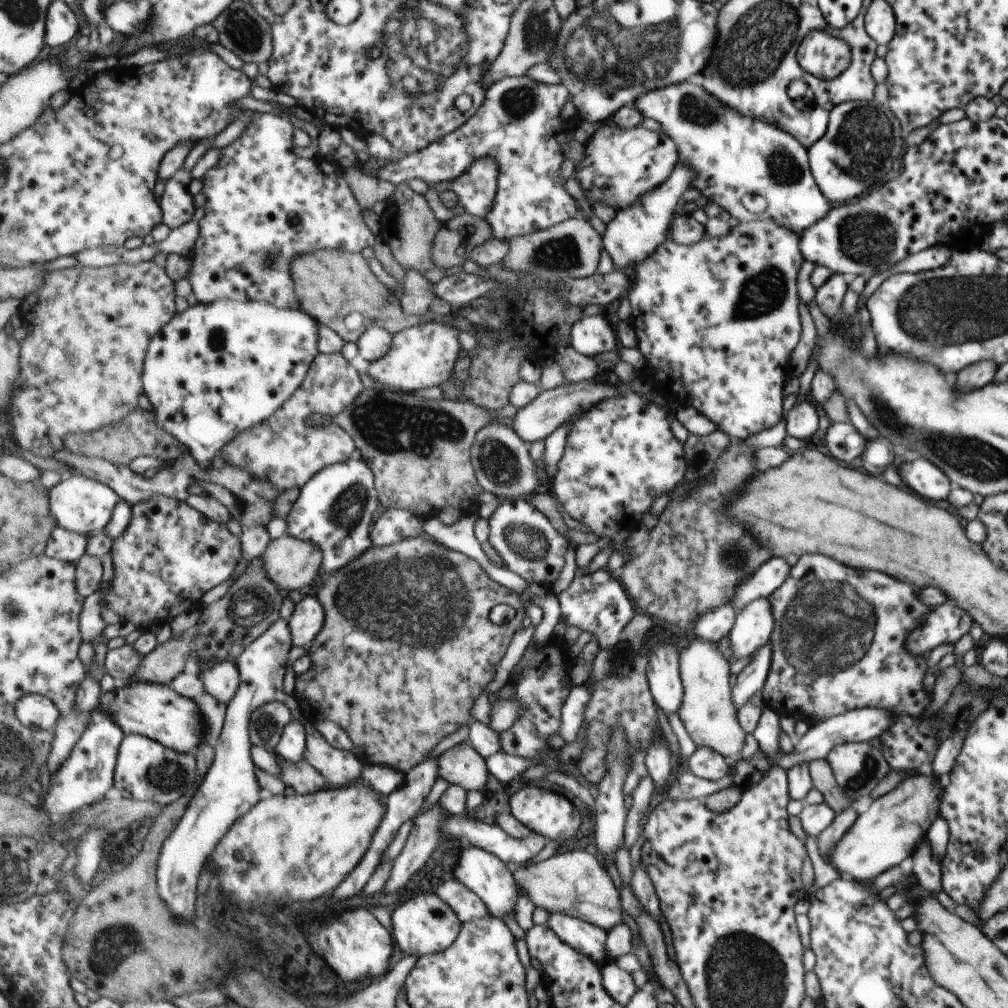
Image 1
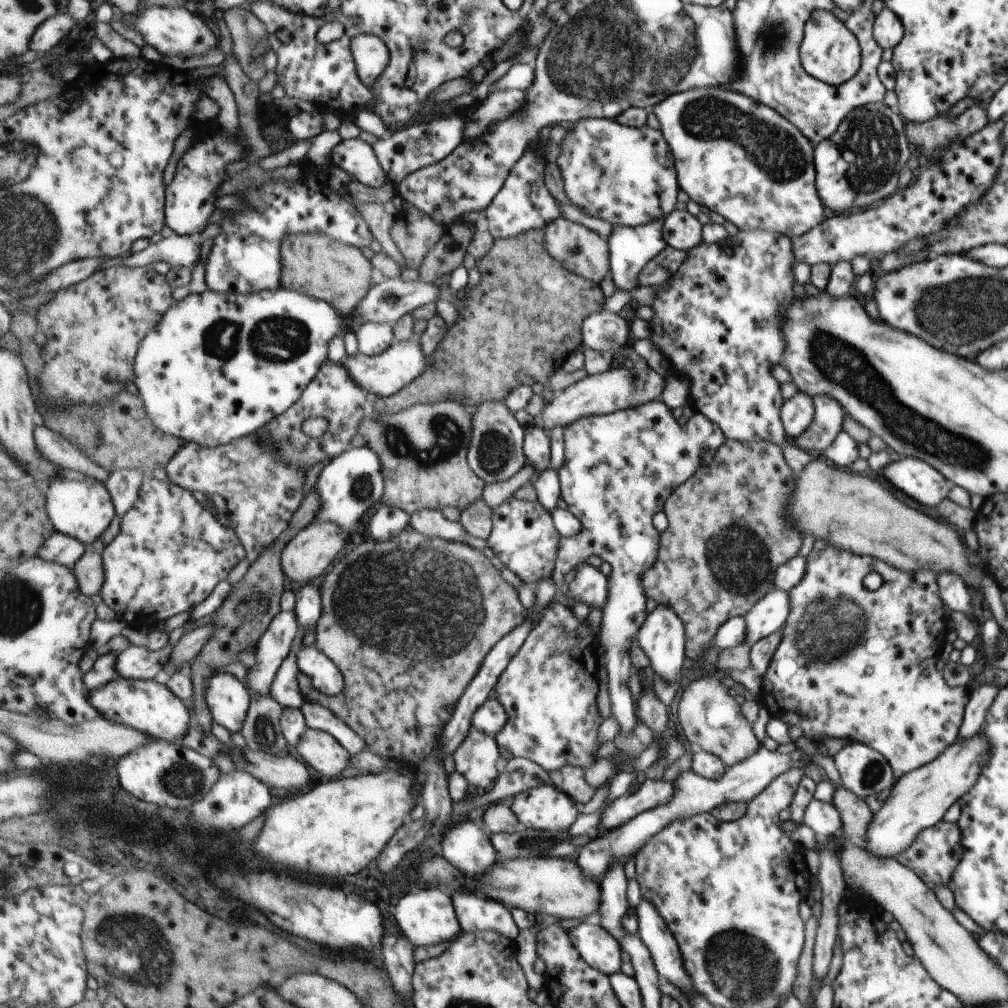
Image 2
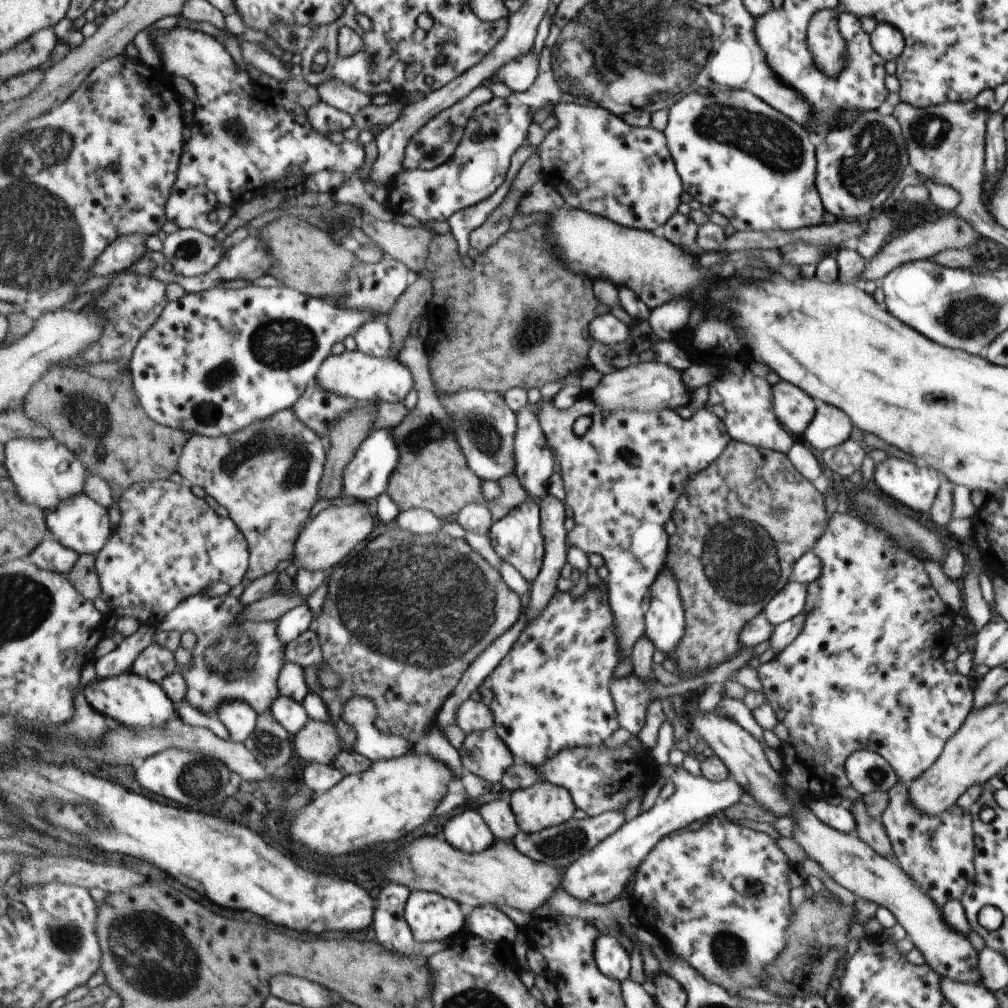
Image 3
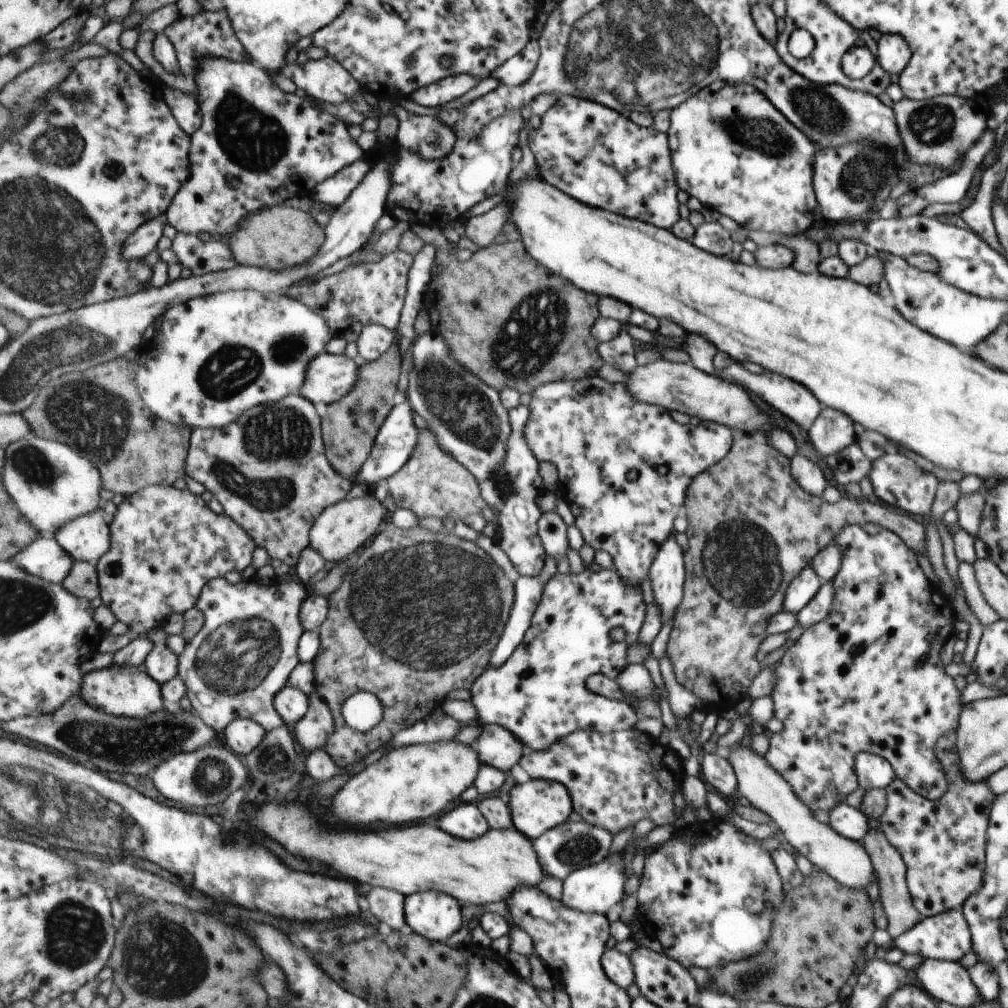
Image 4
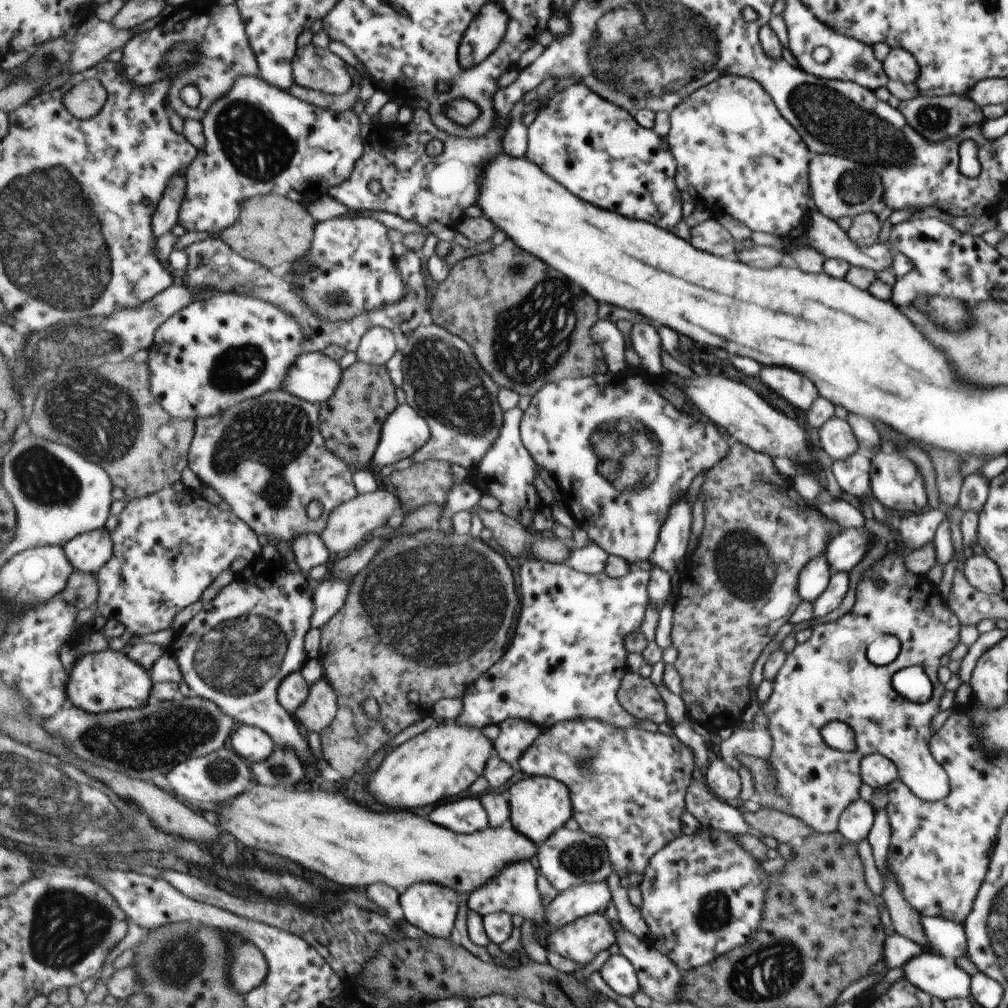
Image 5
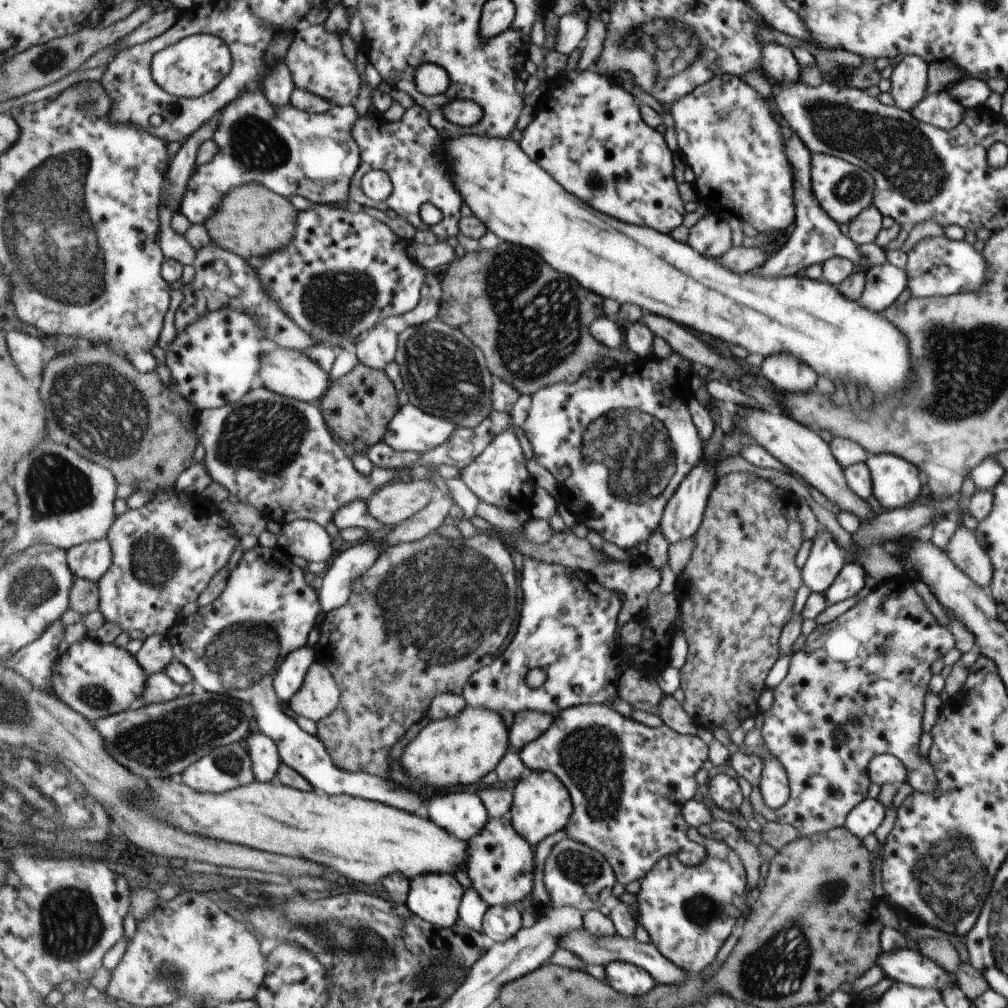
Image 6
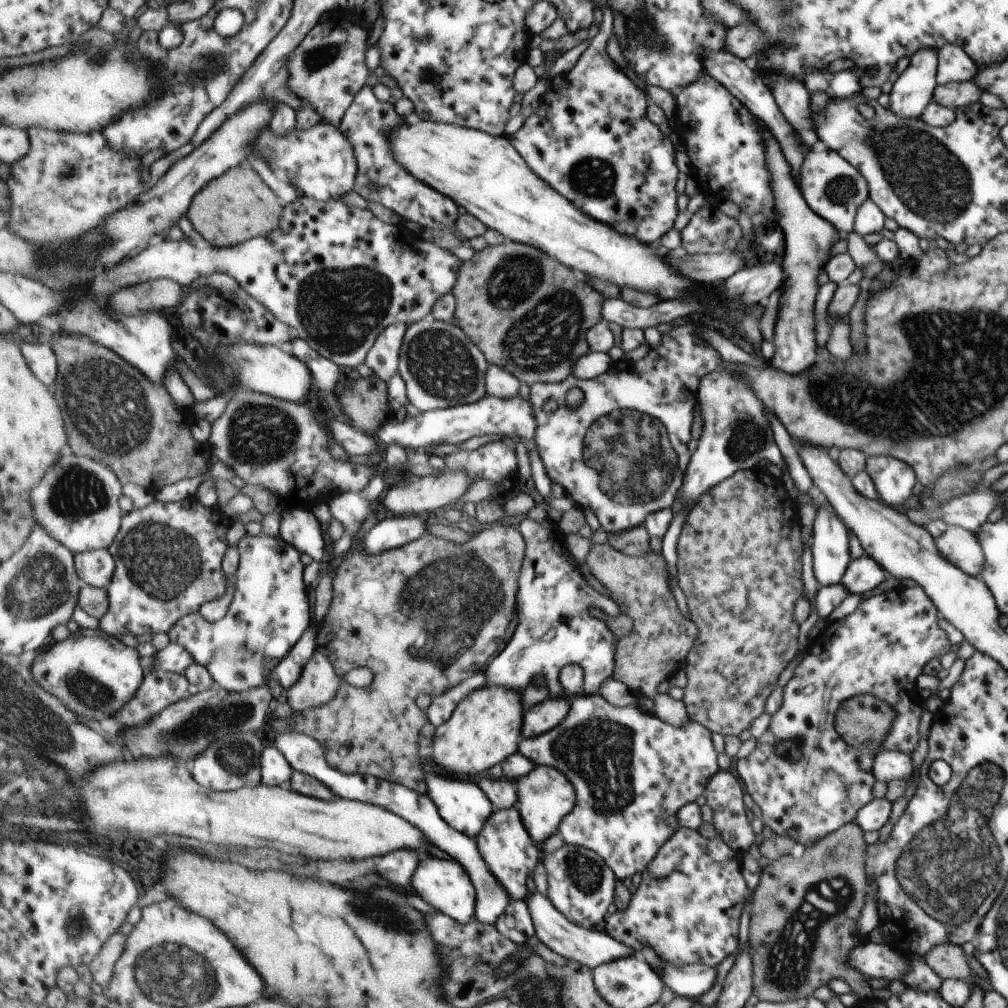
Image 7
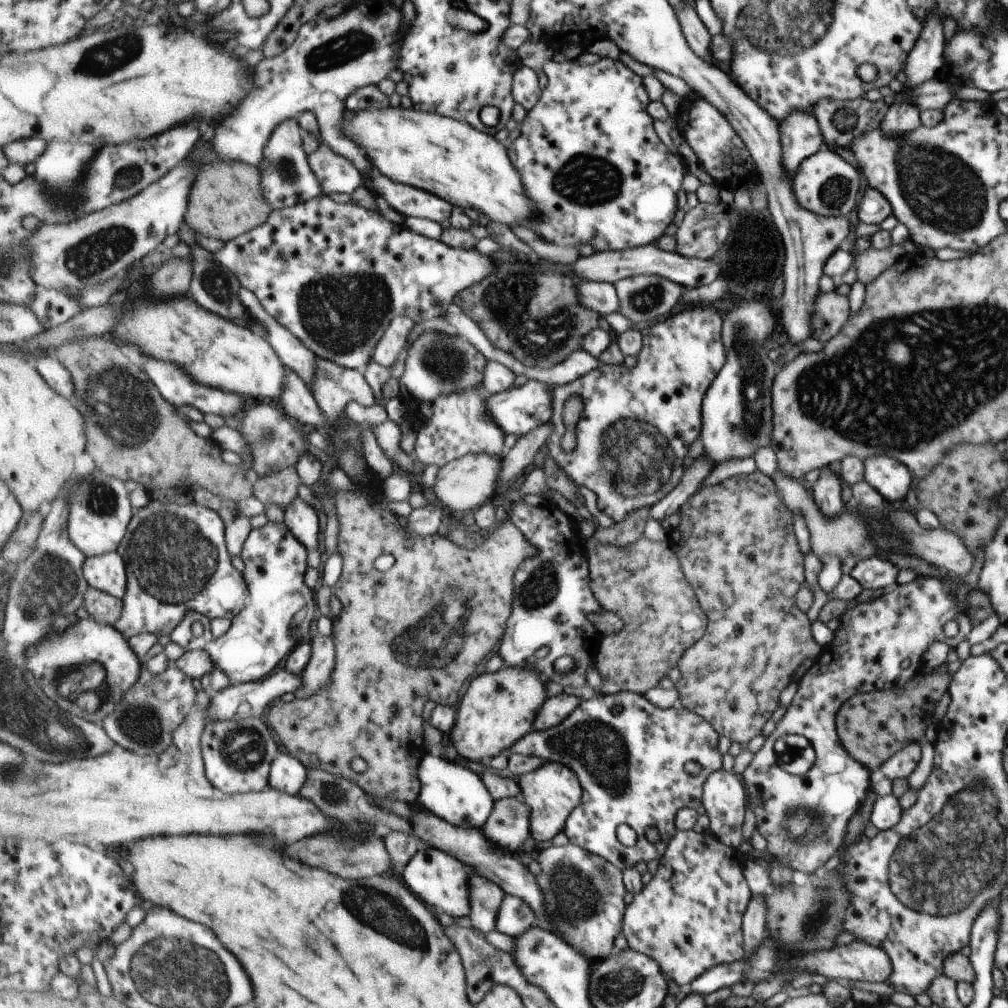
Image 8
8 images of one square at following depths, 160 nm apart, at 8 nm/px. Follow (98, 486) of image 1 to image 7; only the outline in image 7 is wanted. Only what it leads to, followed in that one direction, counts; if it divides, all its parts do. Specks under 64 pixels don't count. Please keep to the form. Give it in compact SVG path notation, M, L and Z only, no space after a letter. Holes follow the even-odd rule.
M110 549L75 554L76 569L83 583L108 589L116 574L116 557Z

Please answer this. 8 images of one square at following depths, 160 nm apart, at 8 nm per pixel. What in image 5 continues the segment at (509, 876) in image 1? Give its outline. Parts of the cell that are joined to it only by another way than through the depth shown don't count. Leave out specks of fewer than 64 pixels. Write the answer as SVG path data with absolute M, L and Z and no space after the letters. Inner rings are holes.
M480 796L464 797L453 802L445 801L431 809L428 818L435 824L466 835L484 831L490 827L488 810Z

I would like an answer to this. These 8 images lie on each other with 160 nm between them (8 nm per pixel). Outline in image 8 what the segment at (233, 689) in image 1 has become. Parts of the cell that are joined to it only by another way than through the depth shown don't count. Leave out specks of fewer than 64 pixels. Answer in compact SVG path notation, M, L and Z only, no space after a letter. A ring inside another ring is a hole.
M281 753L272 766L270 782L273 784L271 786L281 792L289 792L290 795L301 796L300 792L308 782L308 772L297 758L293 758L289 753Z

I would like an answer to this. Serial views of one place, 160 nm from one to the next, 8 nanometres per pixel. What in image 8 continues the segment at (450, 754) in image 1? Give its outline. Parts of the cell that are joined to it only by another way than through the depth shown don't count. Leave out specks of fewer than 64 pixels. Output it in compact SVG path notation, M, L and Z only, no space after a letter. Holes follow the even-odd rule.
M565 692L549 697L538 715L535 730L544 731L563 723L584 701L581 697Z

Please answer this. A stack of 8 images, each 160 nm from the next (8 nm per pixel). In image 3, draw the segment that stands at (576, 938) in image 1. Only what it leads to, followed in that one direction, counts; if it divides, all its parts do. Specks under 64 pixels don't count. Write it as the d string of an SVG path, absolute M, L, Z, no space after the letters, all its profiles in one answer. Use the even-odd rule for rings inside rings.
M604 931L596 940L595 958L599 970L609 978L625 982L631 974L631 956L617 938Z

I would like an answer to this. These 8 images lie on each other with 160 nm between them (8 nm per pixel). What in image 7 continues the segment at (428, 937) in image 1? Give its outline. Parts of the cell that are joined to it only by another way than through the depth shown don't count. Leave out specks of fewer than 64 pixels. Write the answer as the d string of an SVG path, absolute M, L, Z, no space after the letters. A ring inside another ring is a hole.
M423 856L412 878L411 888L423 901L449 915L461 924L467 924L476 916L476 888L472 877L462 864L447 856Z

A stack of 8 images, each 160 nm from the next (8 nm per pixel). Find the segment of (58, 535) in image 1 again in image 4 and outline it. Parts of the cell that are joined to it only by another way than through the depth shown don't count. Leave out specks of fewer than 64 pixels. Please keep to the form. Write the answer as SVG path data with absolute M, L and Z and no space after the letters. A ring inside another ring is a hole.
M41 536L12 559L25 572L54 584L62 584L76 562L53 536Z

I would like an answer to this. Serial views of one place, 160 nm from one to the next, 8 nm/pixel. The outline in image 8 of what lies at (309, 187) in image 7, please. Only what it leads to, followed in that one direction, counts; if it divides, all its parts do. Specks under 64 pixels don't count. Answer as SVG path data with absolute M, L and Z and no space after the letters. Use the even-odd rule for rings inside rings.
M327 144L321 145L317 152L308 155L308 159L324 186L325 194L344 192L350 195L359 186L364 186L361 171L348 158L333 152Z

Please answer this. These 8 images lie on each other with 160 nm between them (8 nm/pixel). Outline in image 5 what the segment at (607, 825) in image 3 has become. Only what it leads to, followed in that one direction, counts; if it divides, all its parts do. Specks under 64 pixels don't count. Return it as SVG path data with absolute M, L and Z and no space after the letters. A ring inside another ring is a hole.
M560 828L539 845L535 862L539 872L551 881L559 894L585 883L602 883L613 872L610 852L605 841L586 833L581 828L576 830Z

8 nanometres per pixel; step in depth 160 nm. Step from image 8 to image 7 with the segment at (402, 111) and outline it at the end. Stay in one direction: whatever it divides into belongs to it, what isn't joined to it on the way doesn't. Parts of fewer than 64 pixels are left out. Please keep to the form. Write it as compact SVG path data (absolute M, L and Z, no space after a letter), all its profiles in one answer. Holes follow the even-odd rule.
M413 112L406 123L400 124L390 132L388 140L395 160L405 170L408 170L417 180L452 198L467 212L480 218L489 229L502 234L505 240L541 248L543 252L549 252L549 256L557 256L557 260L561 260L563 264L569 264L569 268L581 270L595 278L611 280L621 288L631 286L643 292L655 292L663 300L675 298L677 294L685 296L691 292L703 292L703 288L695 288L687 278L675 274L649 246L637 242L635 238L621 236L607 224L595 222L593 217L587 216L584 211L569 202L552 185L547 184L537 176L536 172L533 172L532 168L529 168L528 162L525 162L524 156L521 156L508 136L495 136L460 124L423 120Z

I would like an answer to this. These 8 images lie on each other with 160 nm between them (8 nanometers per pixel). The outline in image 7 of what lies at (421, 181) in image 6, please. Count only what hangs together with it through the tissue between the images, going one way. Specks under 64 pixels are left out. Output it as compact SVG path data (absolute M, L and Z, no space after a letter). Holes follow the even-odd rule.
M365 86L359 92L341 123L340 130L352 142L358 160L355 192L367 201L379 202L401 216L403 222L416 222L427 231L454 230L460 217L459 205L448 196L417 180L396 160L388 136L407 118L397 115L395 105L379 100L374 87Z

